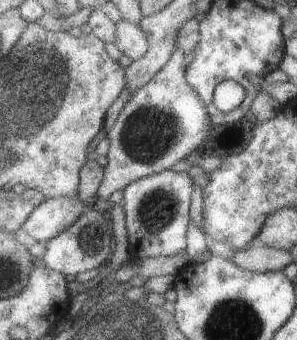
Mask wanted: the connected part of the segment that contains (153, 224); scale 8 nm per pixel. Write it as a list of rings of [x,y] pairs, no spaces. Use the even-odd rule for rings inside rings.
[[[166,170],[133,181],[124,189],[124,211],[128,243],[134,259],[173,256],[187,247],[195,185],[187,172]]]

